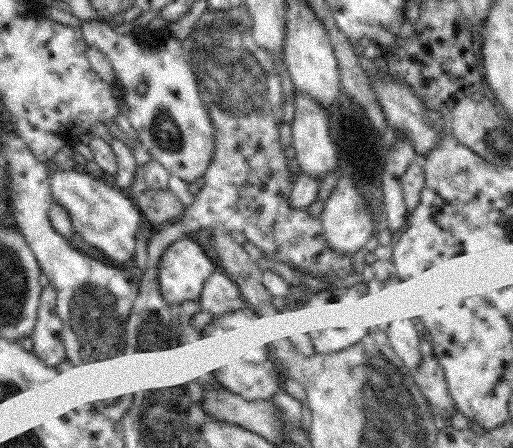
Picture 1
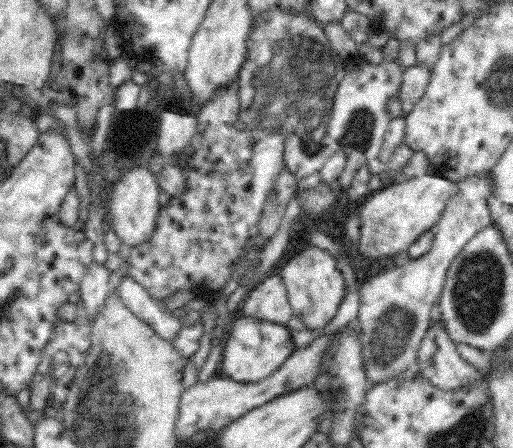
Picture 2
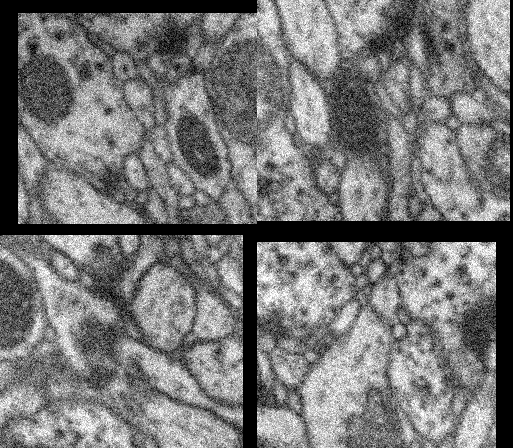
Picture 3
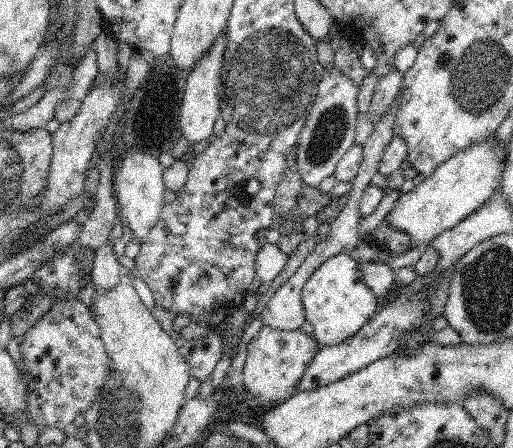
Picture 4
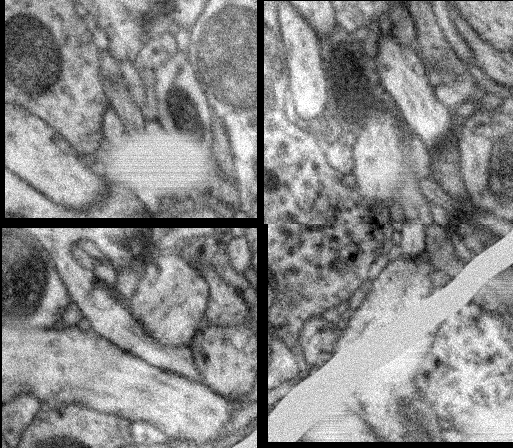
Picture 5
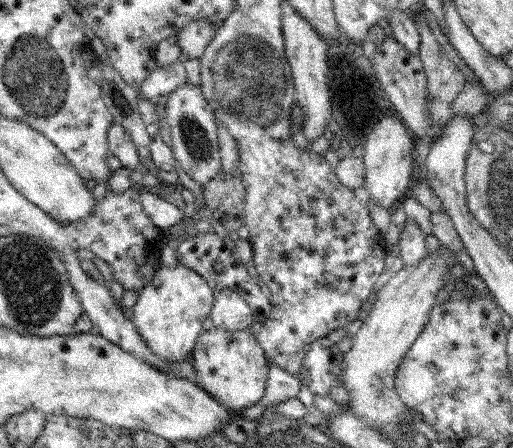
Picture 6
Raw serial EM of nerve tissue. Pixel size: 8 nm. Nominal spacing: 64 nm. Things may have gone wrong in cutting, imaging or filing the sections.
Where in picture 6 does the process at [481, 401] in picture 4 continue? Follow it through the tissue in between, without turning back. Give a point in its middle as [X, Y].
[23, 431]

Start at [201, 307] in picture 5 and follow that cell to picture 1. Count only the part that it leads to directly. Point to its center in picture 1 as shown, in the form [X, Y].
[184, 266]

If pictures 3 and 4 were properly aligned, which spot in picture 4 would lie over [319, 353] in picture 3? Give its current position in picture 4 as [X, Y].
[175, 336]

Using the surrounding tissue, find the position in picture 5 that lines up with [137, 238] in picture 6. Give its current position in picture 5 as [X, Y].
[131, 232]

